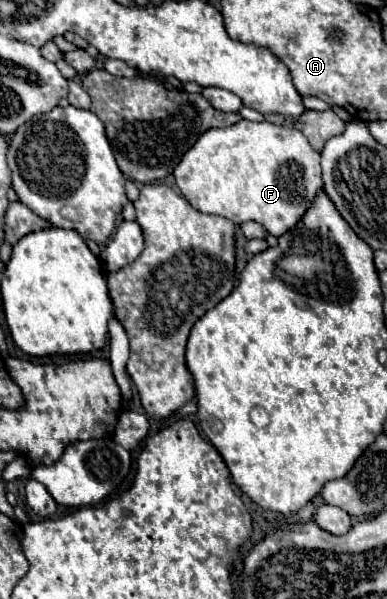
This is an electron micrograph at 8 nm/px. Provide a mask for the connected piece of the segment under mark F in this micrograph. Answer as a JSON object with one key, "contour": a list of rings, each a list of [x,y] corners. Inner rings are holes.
{"contour":[[[241,119],[231,127],[205,131],[195,141],[195,145],[183,155],[179,165],[173,169],[173,175],[183,197],[197,211],[231,219],[237,225],[253,219],[275,237],[281,237],[283,233],[291,231],[303,219],[307,209],[313,205],[315,195],[323,187],[319,153],[307,143],[301,131],[283,125],[273,125],[269,121],[257,123],[247,119]]]}

